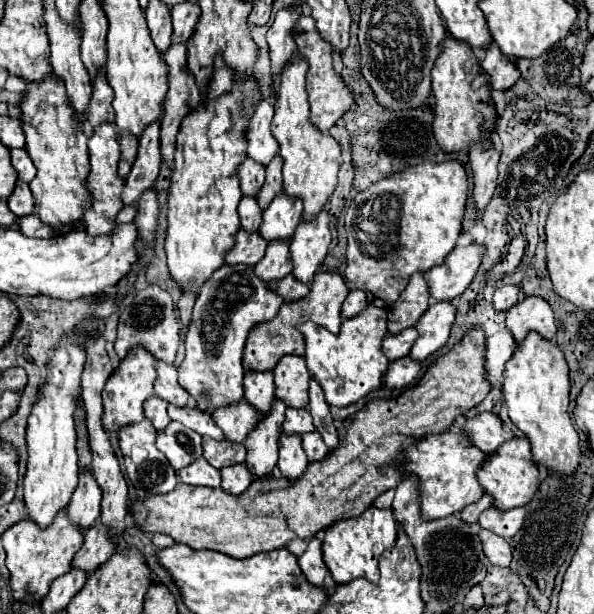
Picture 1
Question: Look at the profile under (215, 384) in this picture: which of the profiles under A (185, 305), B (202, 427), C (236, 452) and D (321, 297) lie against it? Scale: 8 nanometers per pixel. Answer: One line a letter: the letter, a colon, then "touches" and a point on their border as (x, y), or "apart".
A: touches (192, 312)
B: touches (200, 408)
C: apart
D: touches (263, 322)

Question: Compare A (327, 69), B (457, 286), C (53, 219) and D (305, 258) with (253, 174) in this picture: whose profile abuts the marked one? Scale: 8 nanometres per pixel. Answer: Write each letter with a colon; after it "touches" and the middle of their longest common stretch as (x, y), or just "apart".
A: apart
B: apart
C: apart
D: apart

